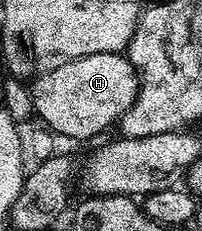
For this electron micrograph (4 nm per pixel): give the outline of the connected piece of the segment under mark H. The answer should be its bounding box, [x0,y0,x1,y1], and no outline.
[29,52,138,140]

